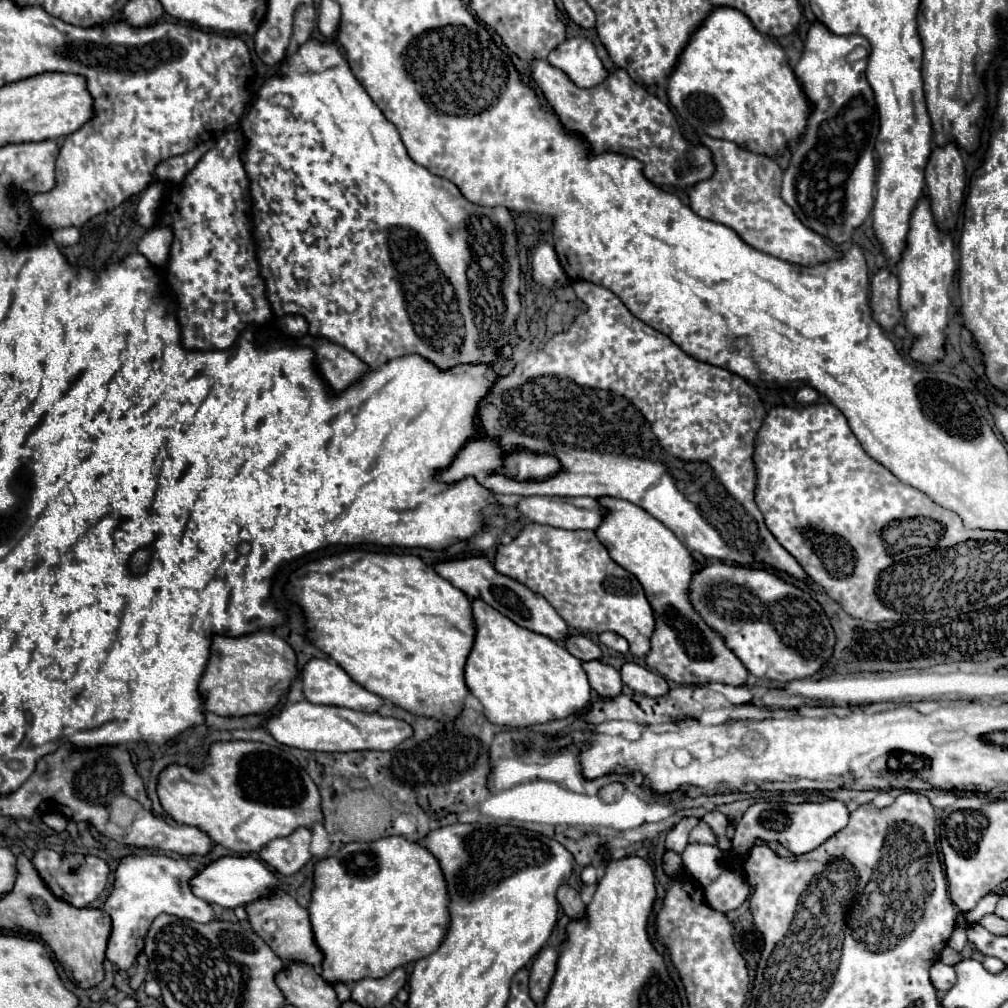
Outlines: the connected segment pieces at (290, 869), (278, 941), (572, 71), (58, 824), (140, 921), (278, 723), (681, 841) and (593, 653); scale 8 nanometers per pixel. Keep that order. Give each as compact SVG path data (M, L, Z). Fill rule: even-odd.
M299 827L289 837L273 839L271 843L267 843L259 851L259 857L271 867L275 867L281 875L293 875L311 859L309 843L311 843L311 831Z
M277 891L275 897L259 899L259 901L251 903L251 905L247 905L245 909L247 909L249 923L251 923L253 931L259 937L263 937L263 941L267 941L267 945L283 961L291 961L291 963L303 961L303 963L313 965L313 967L317 967L317 965L323 963L323 953L315 945L313 929L311 929L311 923L309 923L309 913L301 905L297 905L297 901L287 891Z
M565 39L557 49L549 53L547 61L567 73L569 79L579 87L599 85L607 77L607 71L589 39Z
M47 813L47 815L43 815L43 821L45 821L51 829L55 829L55 831L63 831L65 825L67 825L67 819L65 819L63 815L59 815L59 813Z
M129 855L121 859L115 871L113 893L109 895L103 907L103 911L107 911L113 919L113 931L107 945L107 959L123 971L131 969L137 955L143 951L143 941L153 919L161 913L169 913L179 919L191 919L195 923L209 923L213 919L211 905L195 897L189 885L195 875L197 869L193 869L185 859L177 861L163 855Z
M305 699L289 703L279 715L273 715L265 727L281 745L307 751L389 751L413 735L411 725L401 719L333 705L315 705Z
M683 817L669 833L667 833L667 849L669 851L675 851L675 853L683 853L683 849L687 847L687 837L689 837L689 831L699 823L697 817Z
M571 635L565 643L565 649L579 661L601 661L601 649L585 635Z

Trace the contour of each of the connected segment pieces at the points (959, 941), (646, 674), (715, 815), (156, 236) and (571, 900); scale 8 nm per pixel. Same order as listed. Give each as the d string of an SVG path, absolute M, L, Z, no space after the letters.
M965 924L958 926L951 935L948 945L956 951L961 952L968 941L966 928L968 928L968 926Z
M625 663L621 669L621 679L635 693L643 693L649 697L663 697L669 691L669 683L661 675L637 663Z
M711 811L711 813L707 813L705 817L703 817L703 821L721 837L721 835L725 835L725 831L727 831L727 827L729 827L729 821L727 821L727 817L723 815L723 813L719 813L719 811Z
M169 225L155 227L145 233L145 237L137 245L137 251L143 253L153 265L163 267L163 263L167 263L167 259L169 259L171 241L173 241L173 233L171 233Z
M569 885L559 887L559 891L557 891L557 901L561 903L565 915L567 915L571 921L575 921L575 919L583 919L583 917L585 917L585 909L587 909L587 905L581 901L579 891L575 891L573 887L569 887Z

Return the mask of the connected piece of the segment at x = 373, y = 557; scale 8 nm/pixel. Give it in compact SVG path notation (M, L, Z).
M357 547L346 549L345 553L341 553L341 555L323 557L319 561L311 561L311 563L299 567L289 579L287 593L291 599L295 599L303 607L305 617L307 617L307 627L309 627L309 639L313 641L313 645L319 647L321 651L325 651L329 657L333 657L355 683L359 683L367 691L383 697L385 701L395 703L397 707L413 713L413 715L425 715L425 717L433 717L439 721L441 719L453 721L461 715L463 705L465 705L465 697L469 695L469 689L467 689L465 679L463 679L463 667L465 667L465 661L473 649L473 639L475 639L475 617L473 617L473 609L471 609L471 599L461 589L453 587L447 579L439 577L435 573L435 569L429 567L427 563L423 563L419 557L415 557L415 555L393 555L386 550L374 553Z

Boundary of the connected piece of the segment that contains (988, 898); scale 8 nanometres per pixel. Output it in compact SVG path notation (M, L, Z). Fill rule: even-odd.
M989 893L989 895L985 895L979 903L977 903L977 907L971 911L971 913L959 913L959 919L957 919L957 923L961 923L961 921L967 921L969 925L971 923L977 923L983 915L987 915L987 913L993 913L995 911L995 905L997 905L997 901L999 901L999 897L1001 897L1001 893Z

